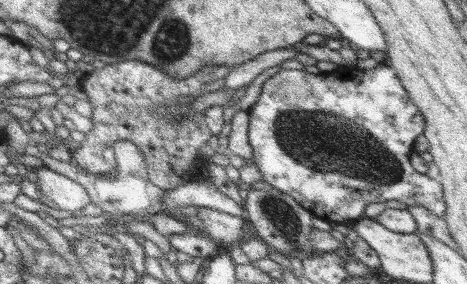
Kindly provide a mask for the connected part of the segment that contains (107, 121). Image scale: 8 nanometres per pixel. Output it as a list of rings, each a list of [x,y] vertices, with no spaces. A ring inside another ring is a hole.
[[[122,61],[121,63],[107,64],[101,69],[94,68],[84,75],[79,83],[81,89],[89,96],[92,105],[92,114],[89,118],[92,120],[94,128],[85,133],[85,139],[81,142],[81,146],[73,151],[73,160],[71,161],[81,170],[102,176],[115,169],[114,144],[119,141],[130,141],[142,151],[146,172],[153,185],[162,190],[171,190],[179,187],[182,183],[194,181],[194,173],[196,172],[194,169],[204,165],[199,150],[207,145],[212,133],[205,123],[203,115],[189,111],[189,106],[193,102],[179,106],[179,104],[175,104],[175,99],[182,95],[193,95],[196,98],[202,96],[201,89],[211,82],[210,74],[215,69],[217,69],[217,65],[206,65],[187,79],[173,79],[155,66],[142,61]],[[111,103],[118,103],[126,107],[127,116],[119,117],[111,114],[108,109]],[[175,115],[182,115],[184,119],[180,123],[176,123],[173,120]]]

